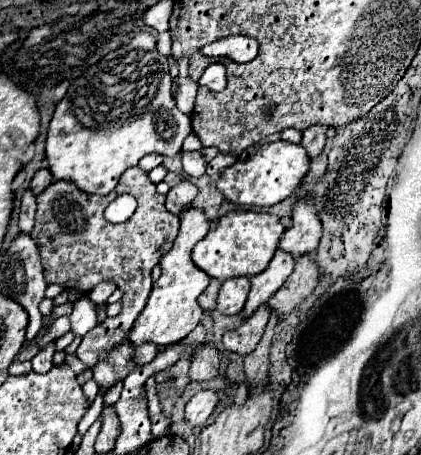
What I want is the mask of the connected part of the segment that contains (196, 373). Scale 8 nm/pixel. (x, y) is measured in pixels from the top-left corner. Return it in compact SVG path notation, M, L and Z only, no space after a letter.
M200 346L194 352L192 364L190 364L190 378L196 382L206 382L218 376L218 366L220 366L220 354L214 346Z

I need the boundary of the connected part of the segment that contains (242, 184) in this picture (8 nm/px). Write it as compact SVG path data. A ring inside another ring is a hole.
M278 140L260 146L250 160L236 162L234 166L226 168L218 178L218 190L228 202L240 206L274 206L298 190L308 170L310 170L310 156L306 154L304 146Z

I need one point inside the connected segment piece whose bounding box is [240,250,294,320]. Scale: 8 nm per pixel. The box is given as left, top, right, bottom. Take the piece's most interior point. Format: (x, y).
(264, 285)

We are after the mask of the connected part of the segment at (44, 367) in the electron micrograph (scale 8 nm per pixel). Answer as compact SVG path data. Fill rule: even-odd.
M48 344L42 352L38 352L34 358L32 358L32 366L34 366L34 372L40 372L40 374L46 374L54 364L52 364L52 356L54 356L54 344Z

